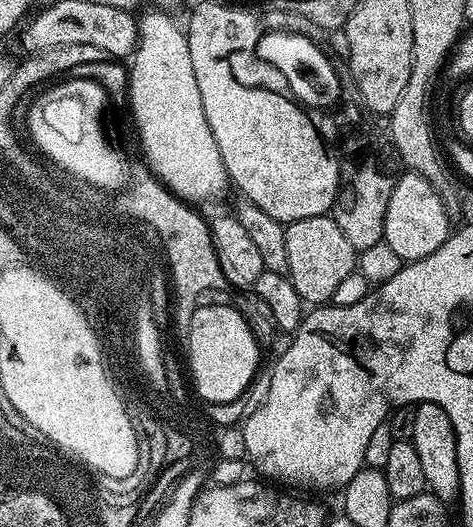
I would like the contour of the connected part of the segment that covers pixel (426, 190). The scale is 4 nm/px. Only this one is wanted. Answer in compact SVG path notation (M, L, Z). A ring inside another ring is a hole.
M404 172L396 178L394 192L390 192L390 204L386 208L386 224L383 241L394 248L401 263L417 262L437 250L449 236L450 211L441 198L439 189L415 172Z

